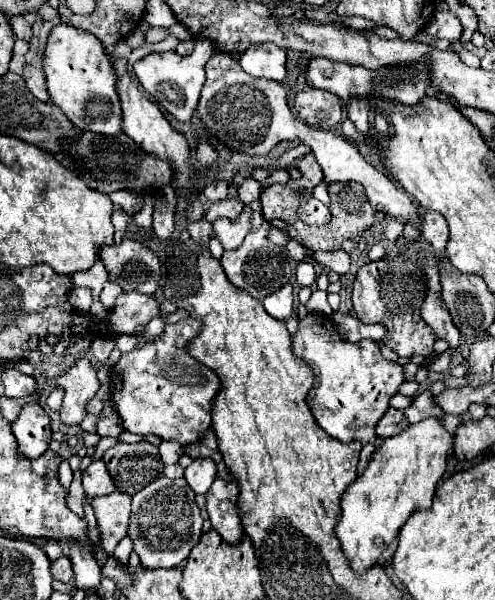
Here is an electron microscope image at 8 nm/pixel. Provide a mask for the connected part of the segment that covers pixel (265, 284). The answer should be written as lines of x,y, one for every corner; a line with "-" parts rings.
263,222
257,230
251,230
243,244
237,250
225,250
221,256
221,266
227,274
227,278
241,290
245,290
247,294
251,294
257,300
263,300
267,294
279,290
281,286
285,286
291,278
291,264
289,264
289,256
285,246
273,244
267,234
269,234
271,226
267,222

